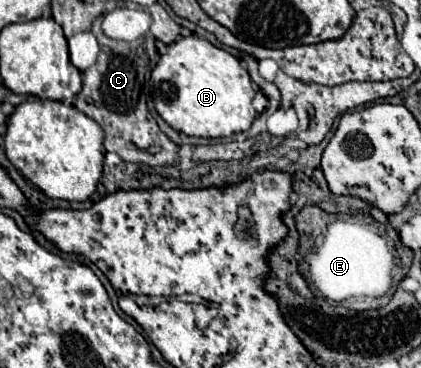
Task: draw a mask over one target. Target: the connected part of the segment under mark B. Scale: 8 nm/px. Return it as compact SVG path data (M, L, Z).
M196 35L182 37L180 41L168 47L168 53L160 57L158 65L152 71L152 97L156 111L160 117L180 133L196 135L196 137L228 137L232 133L240 133L250 129L252 121L256 119L256 109L252 107L254 87L250 81L248 71L242 63L228 51L212 45L206 39Z

